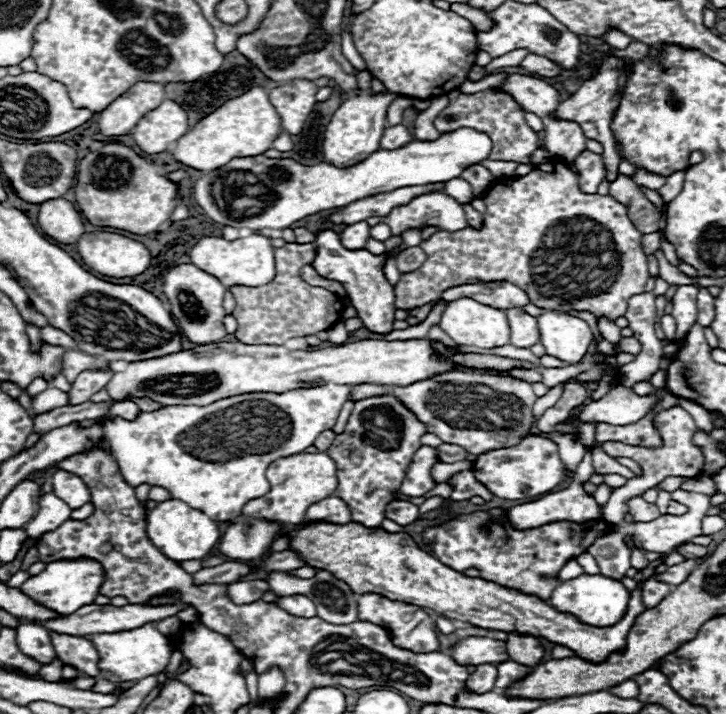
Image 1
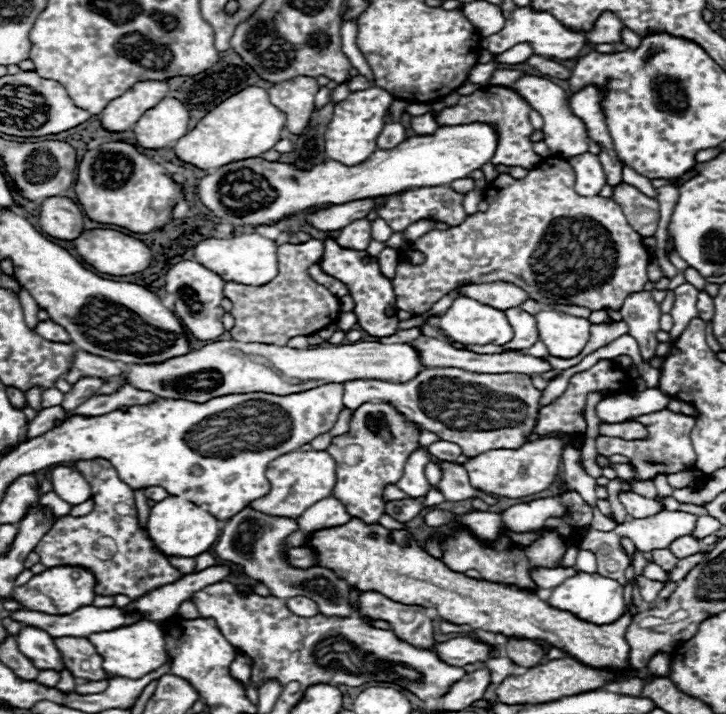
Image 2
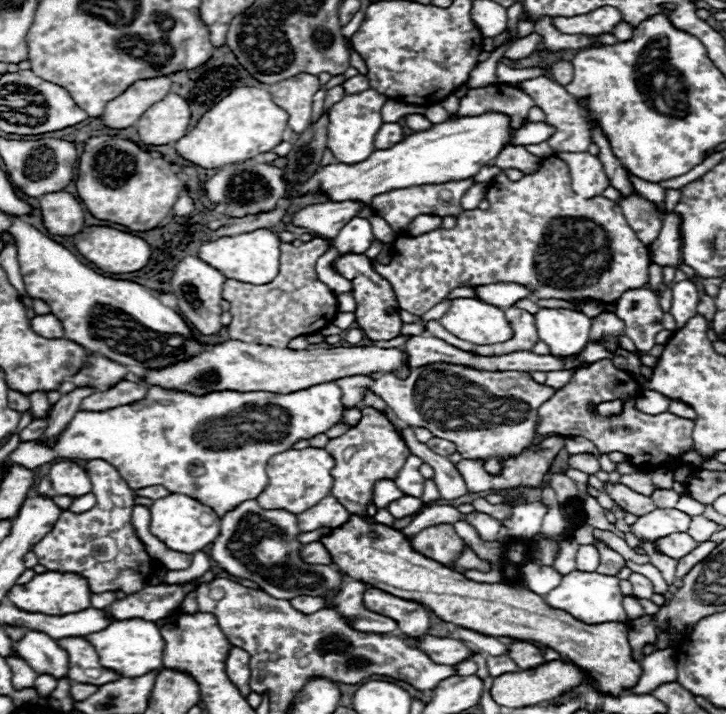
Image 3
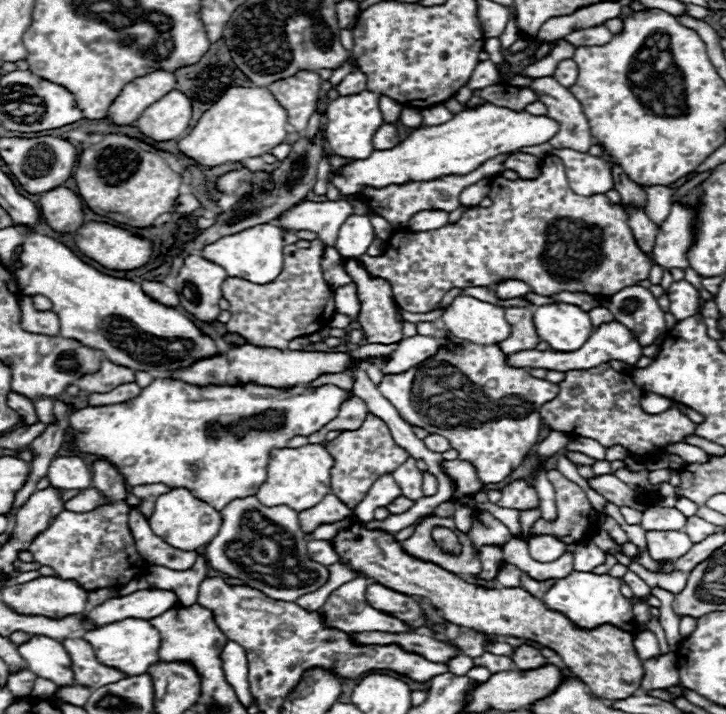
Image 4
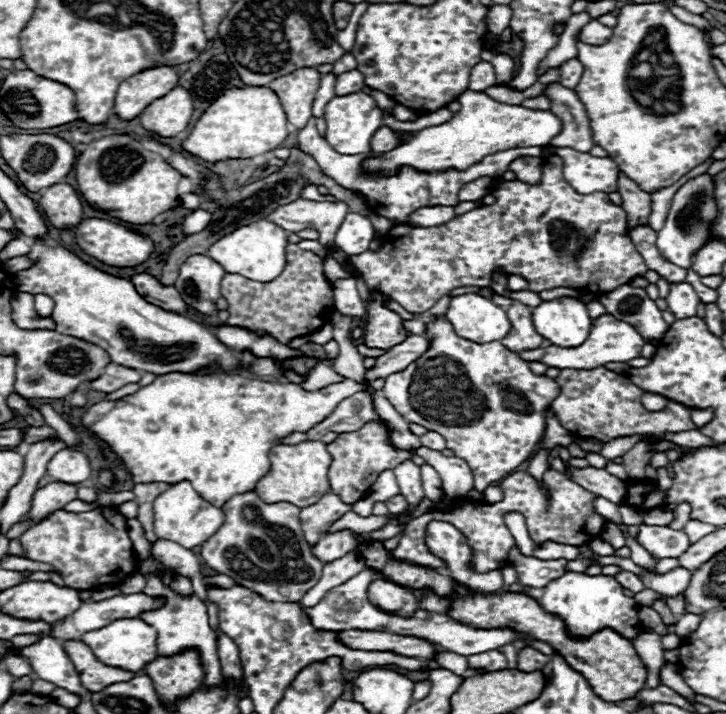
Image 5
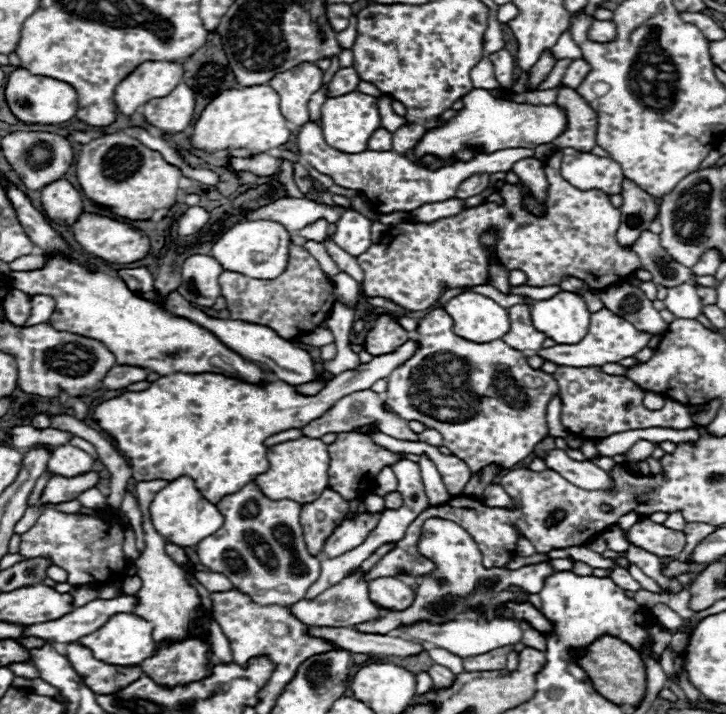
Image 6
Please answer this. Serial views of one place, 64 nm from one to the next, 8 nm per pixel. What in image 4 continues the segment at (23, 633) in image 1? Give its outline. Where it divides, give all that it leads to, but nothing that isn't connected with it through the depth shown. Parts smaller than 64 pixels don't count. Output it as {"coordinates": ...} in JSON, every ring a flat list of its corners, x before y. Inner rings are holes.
{"coordinates":[[32,636,28,642,18,646,18,652,36,676,52,680,58,686,74,684,70,656,58,640,50,640,48,636]]}

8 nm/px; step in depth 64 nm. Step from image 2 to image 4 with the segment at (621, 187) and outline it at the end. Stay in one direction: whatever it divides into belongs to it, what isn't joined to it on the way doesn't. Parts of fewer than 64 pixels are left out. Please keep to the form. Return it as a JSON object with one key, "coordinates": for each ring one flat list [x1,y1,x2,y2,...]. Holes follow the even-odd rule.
{"coordinates":[[624,206,628,212,630,228,634,232,634,238,638,240,638,246,642,246,642,252,646,252,652,258,652,248,654,240,658,234,658,224,654,224,644,208,634,208,634,206]]}

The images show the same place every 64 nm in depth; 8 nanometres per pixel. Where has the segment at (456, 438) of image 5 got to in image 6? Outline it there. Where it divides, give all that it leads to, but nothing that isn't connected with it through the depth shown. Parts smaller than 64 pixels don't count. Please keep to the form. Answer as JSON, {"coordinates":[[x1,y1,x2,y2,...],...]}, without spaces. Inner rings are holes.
{"coordinates":[[442,308,430,310,420,320,416,334,420,342,418,352,406,364,402,364,402,368,396,368,388,376,388,406,406,422,418,420,426,428,438,430,444,438,444,446,454,456,464,460,474,474,482,472,482,468,490,464,496,464,502,470,510,470,528,458,534,452,534,446,548,436,546,406,558,394,556,380,542,370,532,370,526,362,526,356,522,352,514,352,514,348,508,348,508,344,502,340,492,340,490,344,474,344,454,336,452,320],[526,376,544,380,544,386,528,388,524,384]]}

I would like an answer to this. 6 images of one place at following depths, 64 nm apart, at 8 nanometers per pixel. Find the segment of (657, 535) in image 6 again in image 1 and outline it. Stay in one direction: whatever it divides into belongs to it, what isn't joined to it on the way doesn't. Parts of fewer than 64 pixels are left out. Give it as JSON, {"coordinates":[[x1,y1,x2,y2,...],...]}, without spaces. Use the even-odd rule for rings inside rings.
{"coordinates":[[684,544,678,552,686,558,704,558,704,556,710,554,706,546,696,546,696,544]]}

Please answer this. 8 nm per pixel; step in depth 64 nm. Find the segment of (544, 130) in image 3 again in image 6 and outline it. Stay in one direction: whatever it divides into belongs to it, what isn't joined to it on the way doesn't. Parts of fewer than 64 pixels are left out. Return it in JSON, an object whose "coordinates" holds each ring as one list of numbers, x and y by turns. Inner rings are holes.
{"coordinates":[[476,88,462,96,464,108,456,114,454,120,448,120,440,128,428,130,414,146,414,156,422,158,432,154,440,160,454,158,456,162,468,162,478,154,496,152,504,148,536,148,540,144,550,144,566,128,564,110,556,104,552,106,530,106,518,102,496,100,488,90]]}

